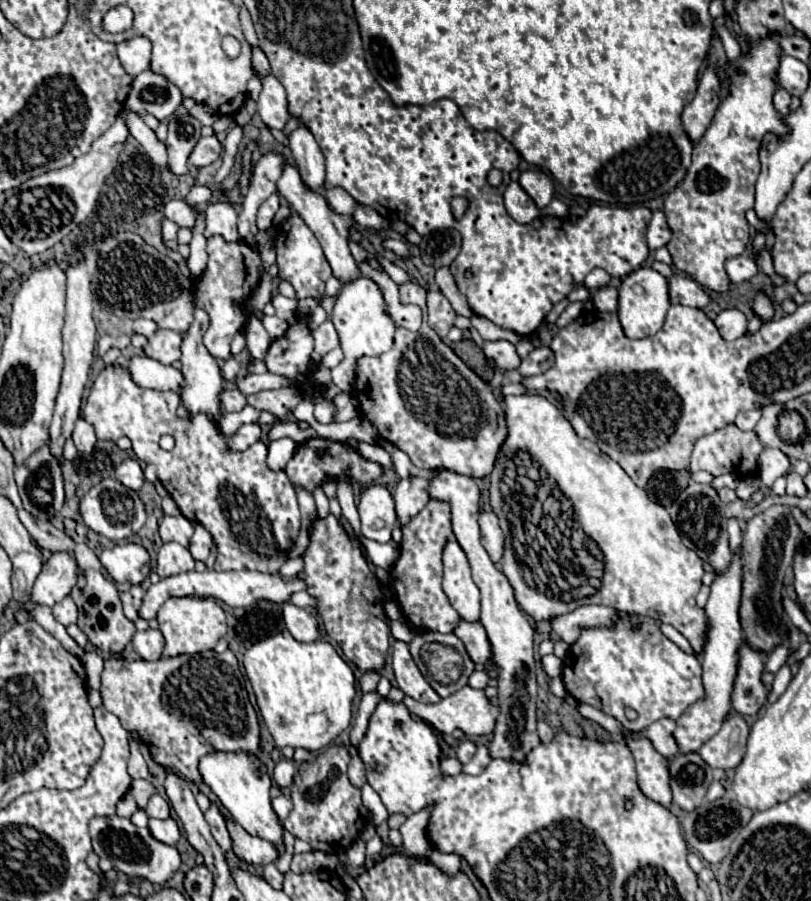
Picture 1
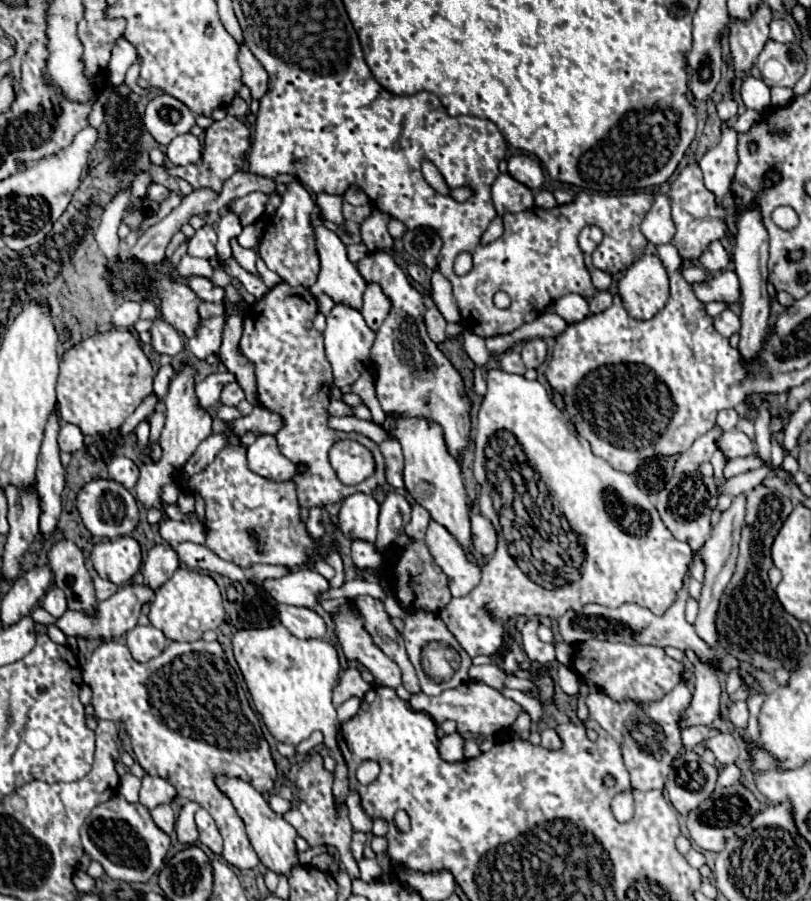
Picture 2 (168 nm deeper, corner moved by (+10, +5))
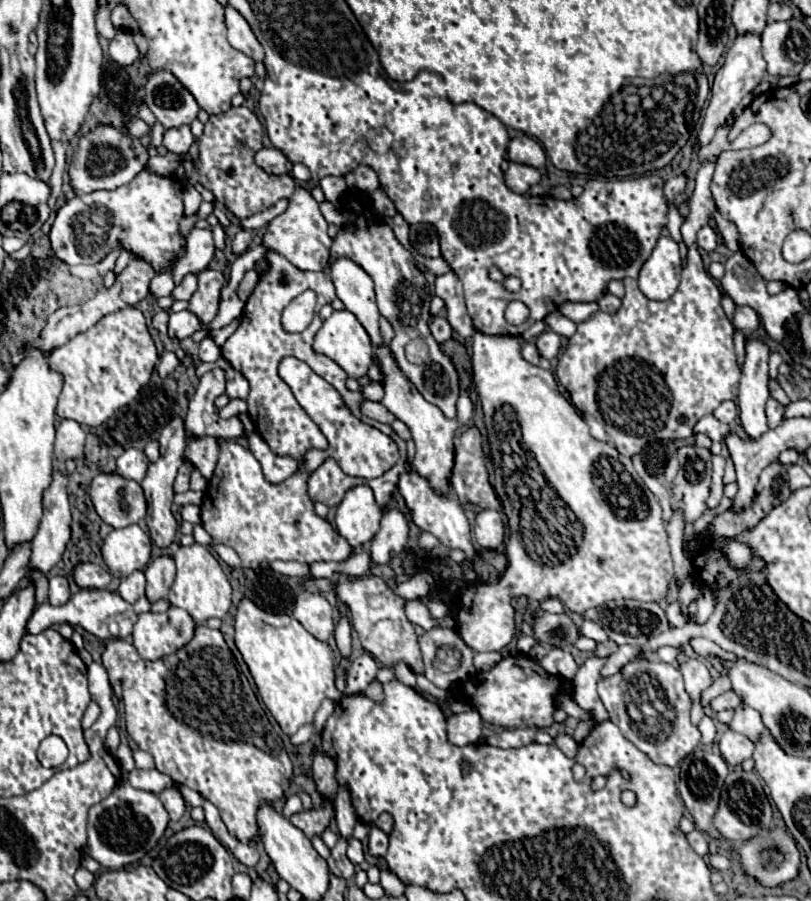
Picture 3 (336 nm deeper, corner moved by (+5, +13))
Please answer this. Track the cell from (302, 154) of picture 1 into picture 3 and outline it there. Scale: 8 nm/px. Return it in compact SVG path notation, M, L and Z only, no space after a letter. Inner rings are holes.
M297 187L289 197L287 211L267 225L263 247L265 251L277 251L301 271L325 271L329 267L329 249L333 245L333 239L327 235L327 227L329 225L319 211L319 203L313 199L309 189Z

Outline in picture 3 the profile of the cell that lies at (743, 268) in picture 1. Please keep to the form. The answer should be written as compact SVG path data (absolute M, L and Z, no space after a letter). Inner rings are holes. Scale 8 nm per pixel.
M705 225L705 227L699 229L699 233L697 233L697 245L699 245L701 249L705 249L707 253L711 253L711 251L715 251L717 243L719 243L719 235L715 233L713 227Z

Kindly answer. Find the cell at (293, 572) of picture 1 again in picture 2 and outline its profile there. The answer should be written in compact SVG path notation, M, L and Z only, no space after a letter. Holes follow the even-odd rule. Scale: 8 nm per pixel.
M312 507L306 515L306 527L308 531L312 531L314 539L322 539L324 537L324 519L322 519L322 509L320 507Z

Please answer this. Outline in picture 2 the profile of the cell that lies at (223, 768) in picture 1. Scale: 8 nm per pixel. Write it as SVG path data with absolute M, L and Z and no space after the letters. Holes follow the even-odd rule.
M218 777L216 781L218 781L218 787L222 789L222 793L230 797L230 801L236 807L238 815L246 823L246 835L248 835L258 859L262 861L262 865L266 869L274 871L276 875L290 877L292 869L300 865L296 843L294 843L296 837L298 837L296 829L292 825L288 825L284 819L280 819L276 813L272 813L270 805L262 797L262 793L258 793L250 783L242 781L242 779L228 779L228 777Z

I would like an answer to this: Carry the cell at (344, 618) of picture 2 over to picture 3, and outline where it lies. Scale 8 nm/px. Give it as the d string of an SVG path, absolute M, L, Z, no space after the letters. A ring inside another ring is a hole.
M397 663L393 667L393 673L395 673L395 679L399 679L401 683L405 683L409 687L415 687L415 673L411 673L407 663Z

